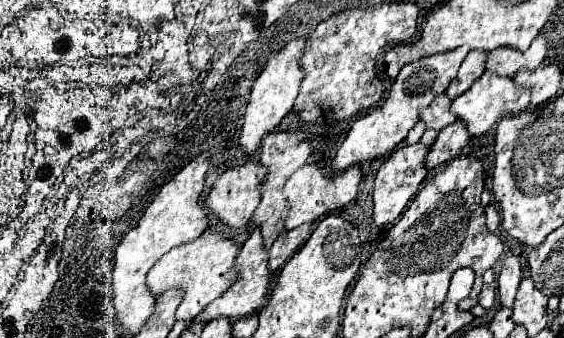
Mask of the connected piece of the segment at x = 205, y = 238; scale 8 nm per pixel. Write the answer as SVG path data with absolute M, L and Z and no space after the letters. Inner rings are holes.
M205 232L201 234L197 240L183 244L179 248L173 248L171 252L167 252L149 272L147 272L147 288L153 296L159 296L171 288L179 288L183 290L183 300L177 308L177 320L193 320L193 316L197 316L209 302L213 302L215 298L219 298L231 284L231 280L235 280L235 258L237 258L239 248L235 246L235 242L231 238L227 238L221 232Z

